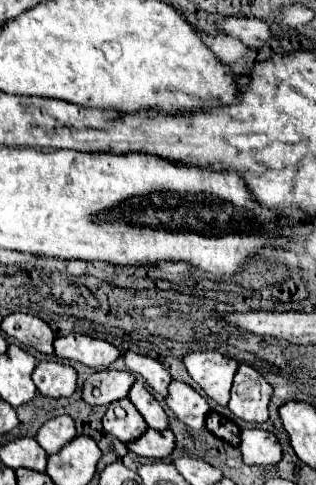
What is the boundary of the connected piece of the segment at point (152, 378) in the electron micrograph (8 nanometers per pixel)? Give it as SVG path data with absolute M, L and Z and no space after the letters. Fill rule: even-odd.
M125 352L125 364L129 368L129 372L139 374L145 378L145 382L163 398L167 396L167 386L171 382L169 372L163 368L161 362L157 362L151 356L141 356L135 352Z

